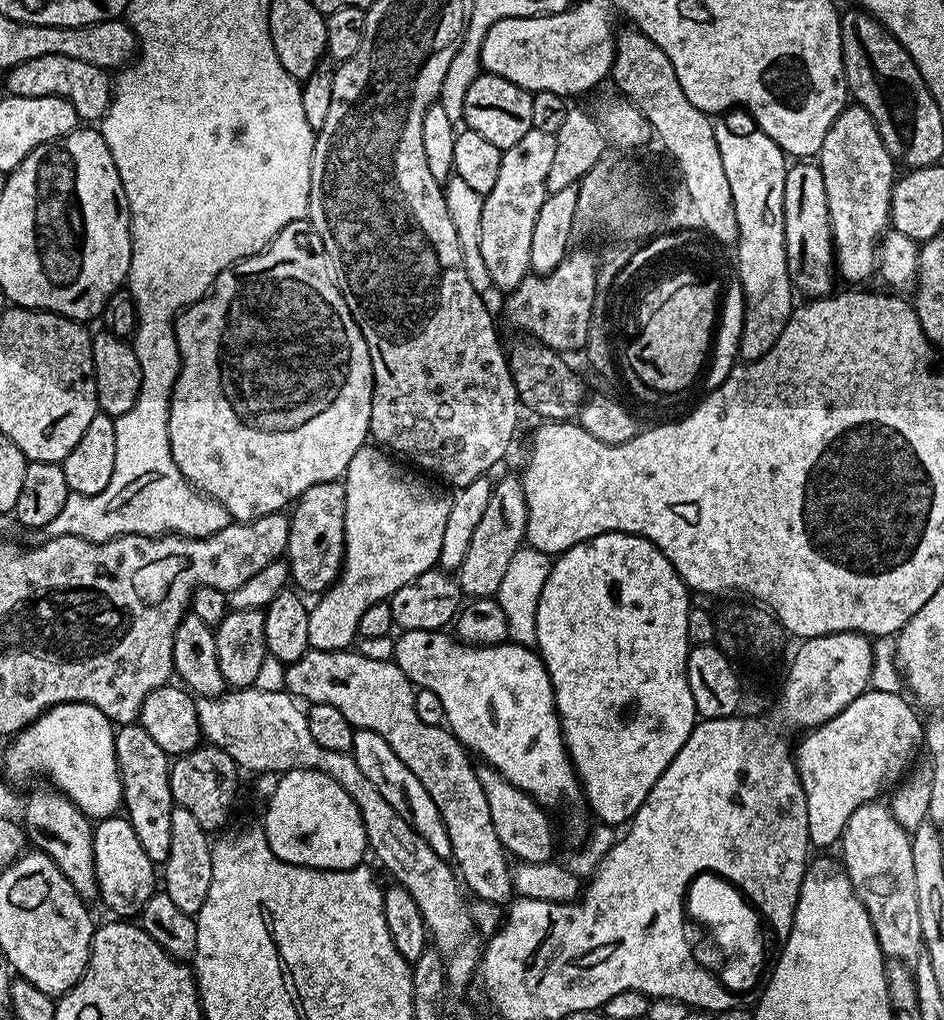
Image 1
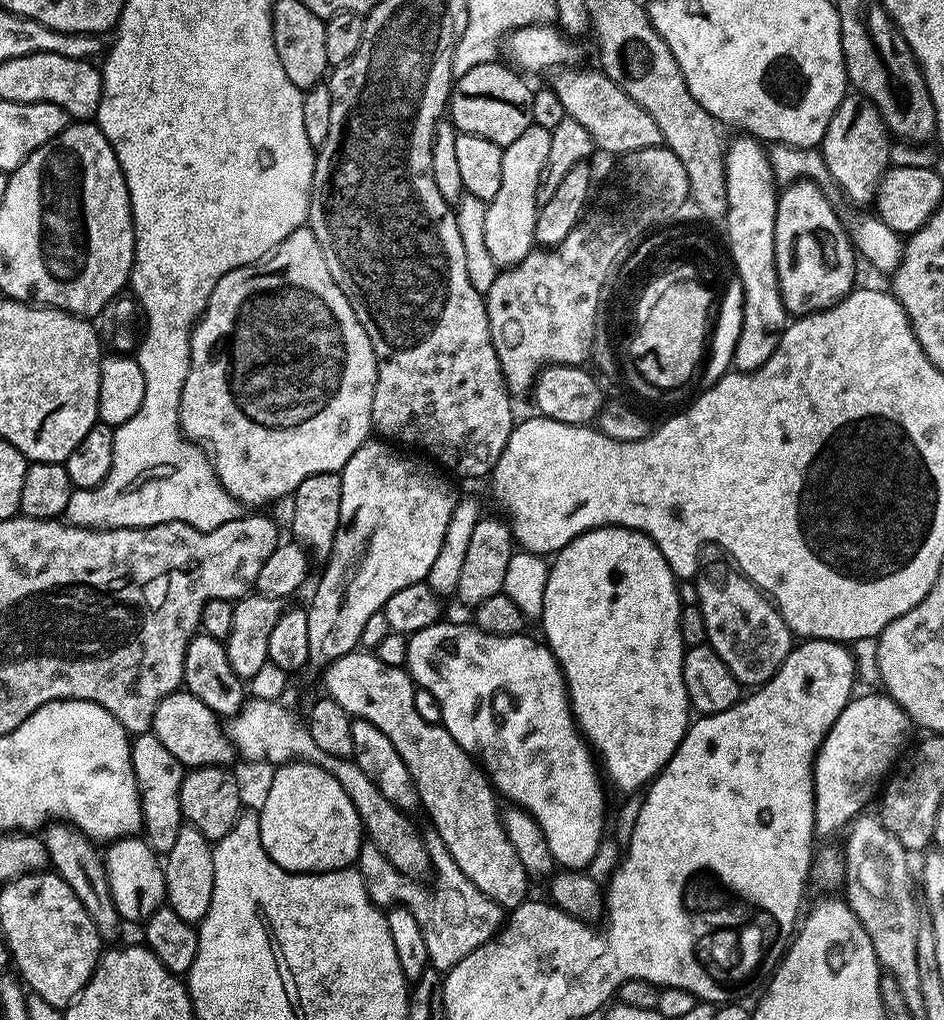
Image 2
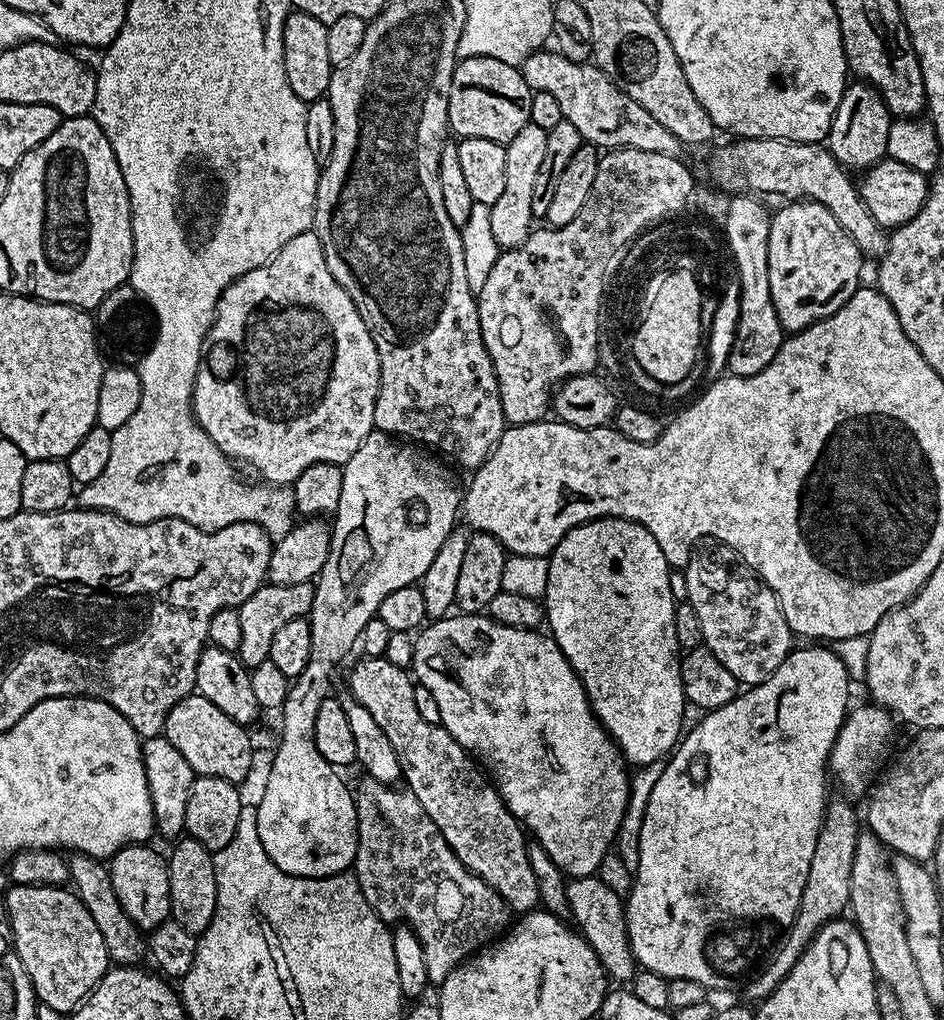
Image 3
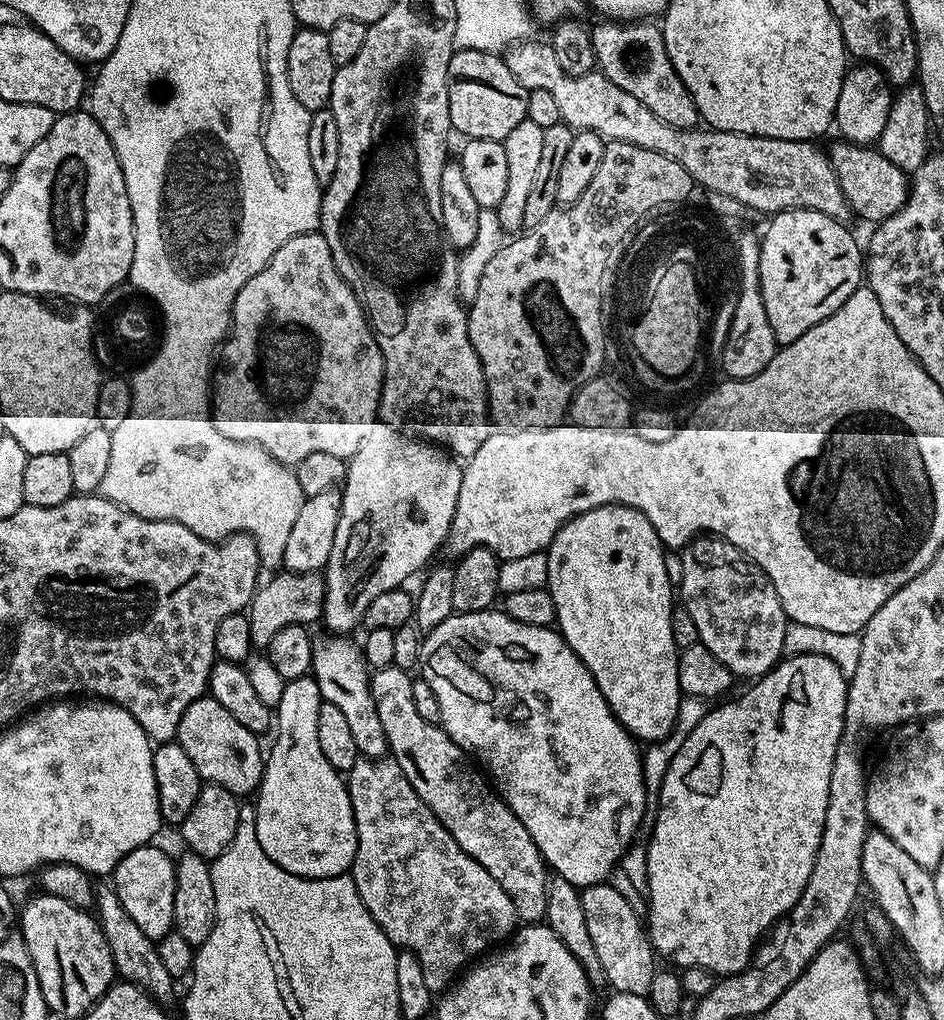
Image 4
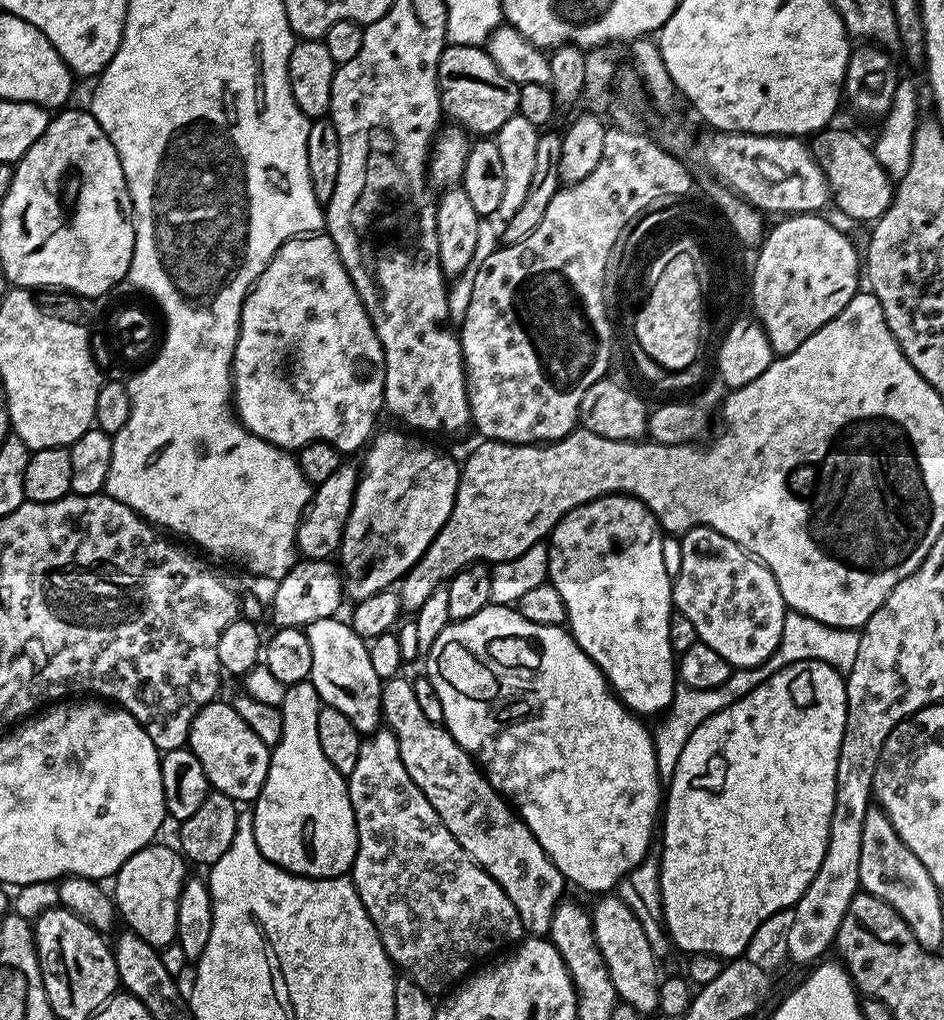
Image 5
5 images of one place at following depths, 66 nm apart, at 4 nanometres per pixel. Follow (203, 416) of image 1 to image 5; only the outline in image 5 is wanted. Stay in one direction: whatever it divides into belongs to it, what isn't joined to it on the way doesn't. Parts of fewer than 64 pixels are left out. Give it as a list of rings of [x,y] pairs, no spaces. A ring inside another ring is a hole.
[[[327,234],[298,236],[294,240],[287,240],[276,251],[266,270],[262,270],[262,274],[248,291],[248,297],[244,300],[240,315],[236,349],[232,354],[232,395],[234,411],[240,423],[249,432],[253,432],[255,436],[262,438],[267,444],[273,444],[276,448],[299,450],[305,448],[307,444],[321,440],[327,444],[333,444],[341,454],[348,454],[356,451],[359,453],[369,443],[377,427],[375,426],[376,415],[384,408],[384,351],[376,333],[376,325],[373,324],[372,317],[369,316],[368,309],[365,308],[334,242]]]

